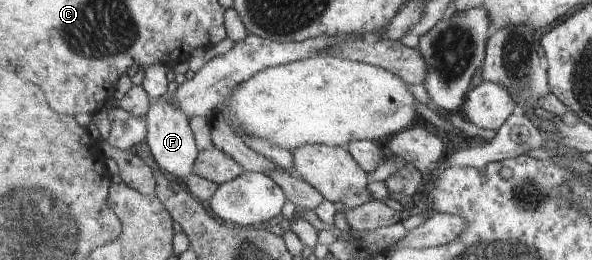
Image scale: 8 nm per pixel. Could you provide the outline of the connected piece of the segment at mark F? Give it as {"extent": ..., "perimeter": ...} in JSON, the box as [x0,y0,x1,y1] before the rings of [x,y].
{"extent":[147,83,200,181],"perimeter":[[[170,83],[170,93],[166,93],[164,97],[152,101],[151,109],[147,113],[147,143],[160,169],[174,178],[180,178],[184,181],[188,178],[188,175],[192,175],[195,172],[200,150],[190,119],[182,109],[172,105],[172,97],[176,95],[178,87],[180,87],[178,83]]]}

